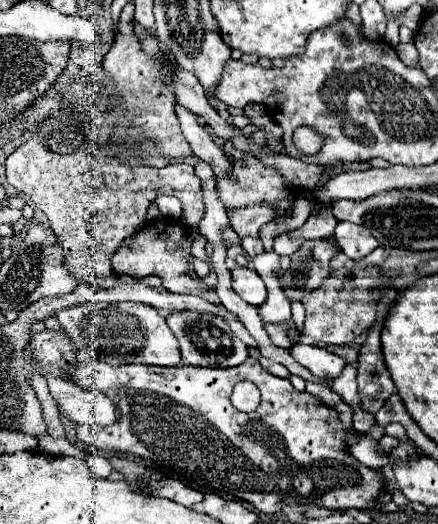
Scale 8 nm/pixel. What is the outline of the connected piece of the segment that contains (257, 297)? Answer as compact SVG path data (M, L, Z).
M235 265L231 269L231 277L233 277L233 289L241 299L245 299L247 303L251 303L255 307L265 301L267 289L265 289L265 283L261 281L257 271L253 271L249 267Z

